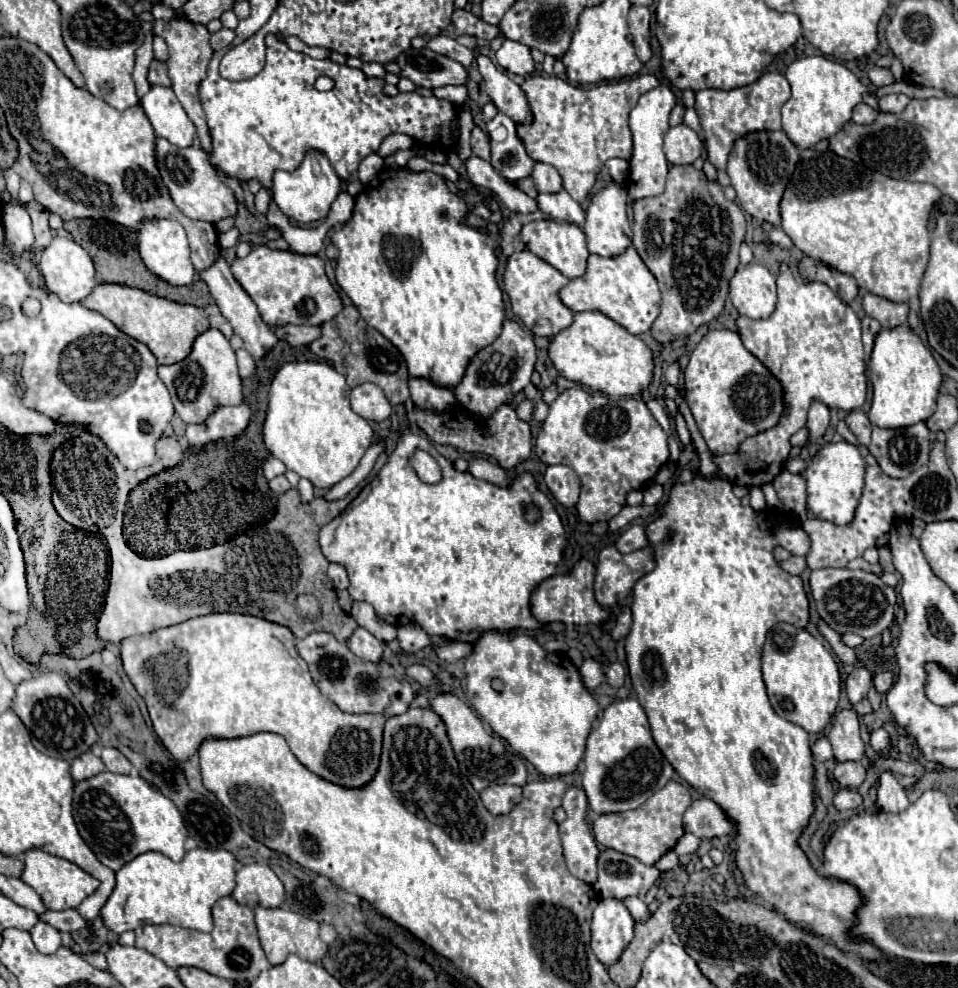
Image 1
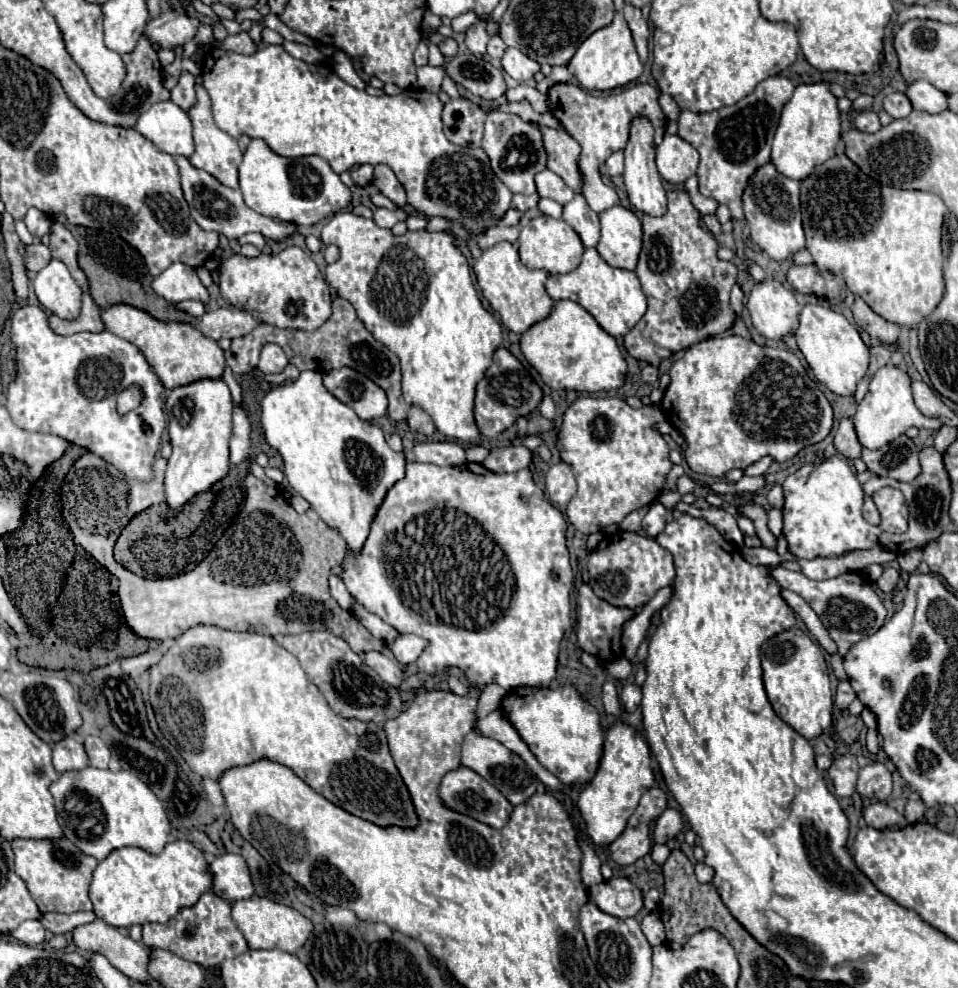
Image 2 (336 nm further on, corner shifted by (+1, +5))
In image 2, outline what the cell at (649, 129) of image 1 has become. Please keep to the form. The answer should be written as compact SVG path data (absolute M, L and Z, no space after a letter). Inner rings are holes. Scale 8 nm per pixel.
M644 115L632 119L628 145L624 149L624 185L630 203L648 215L664 215L666 211L666 189L662 185L662 177L656 169L656 145L654 145L654 127L652 121Z

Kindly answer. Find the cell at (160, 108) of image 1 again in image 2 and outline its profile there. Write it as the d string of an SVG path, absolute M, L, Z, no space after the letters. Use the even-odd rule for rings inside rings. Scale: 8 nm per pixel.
M170 99L154 103L144 115L140 115L136 129L160 151L172 157L190 157L194 153L192 123L188 115Z

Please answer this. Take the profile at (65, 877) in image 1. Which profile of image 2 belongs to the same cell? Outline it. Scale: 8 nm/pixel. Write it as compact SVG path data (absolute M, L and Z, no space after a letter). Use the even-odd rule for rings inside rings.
M14 839L12 849L16 853L16 873L26 883L32 899L36 901L42 913L74 913L74 911L92 911L92 901L88 897L92 871L98 861L90 855L84 855L68 839Z

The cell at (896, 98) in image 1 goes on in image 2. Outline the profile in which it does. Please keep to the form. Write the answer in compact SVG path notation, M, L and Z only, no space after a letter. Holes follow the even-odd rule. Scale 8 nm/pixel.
M890 93L884 97L884 109L890 113L894 119L908 117L912 111L912 105L904 93Z

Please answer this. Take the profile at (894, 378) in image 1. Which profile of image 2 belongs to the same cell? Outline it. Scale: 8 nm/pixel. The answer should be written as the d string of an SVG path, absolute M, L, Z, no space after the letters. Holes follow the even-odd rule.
M888 363L884 367L880 367L872 381L870 381L870 389L866 393L866 397L860 401L858 405L858 411L854 415L854 427L856 427L856 433L858 433L858 441L868 447L868 449L880 449L882 445L894 441L898 435L906 433L908 427L918 427L918 429L932 429L932 431L938 431L940 429L940 421L936 419L928 419L926 415L922 415L914 401L912 401L912 379L910 375Z

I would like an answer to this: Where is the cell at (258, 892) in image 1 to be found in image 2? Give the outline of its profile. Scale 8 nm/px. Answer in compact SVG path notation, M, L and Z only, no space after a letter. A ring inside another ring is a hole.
M224 853L216 857L210 863L210 873L214 875L212 891L218 897L234 903L238 899L250 899L254 895L252 875L242 855Z

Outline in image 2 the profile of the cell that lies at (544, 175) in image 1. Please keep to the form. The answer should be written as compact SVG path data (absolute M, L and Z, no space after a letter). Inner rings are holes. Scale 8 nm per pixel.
M544 169L536 175L536 189L540 197L548 197L558 201L560 205L566 205L576 193L550 169Z

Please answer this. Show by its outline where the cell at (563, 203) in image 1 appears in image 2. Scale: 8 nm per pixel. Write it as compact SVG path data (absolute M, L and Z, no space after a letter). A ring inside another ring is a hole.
M576 195L570 203L564 205L562 219L572 225L572 229L580 235L584 247L596 247L600 239L600 223L598 223L598 213L590 209L588 213L588 203L584 195Z

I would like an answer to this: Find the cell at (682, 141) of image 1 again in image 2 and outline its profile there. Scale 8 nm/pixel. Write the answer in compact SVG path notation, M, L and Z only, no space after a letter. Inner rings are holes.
M664 135L664 141L656 147L656 165L660 175L668 183L684 183L698 169L698 151L678 135Z

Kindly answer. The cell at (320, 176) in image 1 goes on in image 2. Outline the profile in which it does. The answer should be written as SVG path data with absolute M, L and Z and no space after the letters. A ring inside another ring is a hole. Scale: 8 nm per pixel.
M252 139L238 167L240 191L250 209L296 225L314 225L350 203L350 189L332 171L326 159L318 155L288 159L270 151L262 139Z

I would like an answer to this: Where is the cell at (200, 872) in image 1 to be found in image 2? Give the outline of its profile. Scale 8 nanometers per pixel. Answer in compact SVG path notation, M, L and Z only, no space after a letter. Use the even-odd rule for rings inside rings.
M172 841L164 847L160 855L152 855L140 847L122 847L112 851L104 861L98 863L94 879L90 885L90 901L94 903L94 913L112 927L132 927L144 923L166 923L180 909L192 907L202 893L212 889L212 875L208 875L208 861L204 853L196 849L190 841Z

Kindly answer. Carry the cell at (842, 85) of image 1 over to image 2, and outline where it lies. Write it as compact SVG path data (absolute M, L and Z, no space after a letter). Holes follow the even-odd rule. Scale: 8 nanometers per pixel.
M802 83L782 109L782 117L772 141L772 161L782 175L790 179L804 179L816 165L834 157L834 147L840 139L840 133L838 99L832 95L830 83Z

